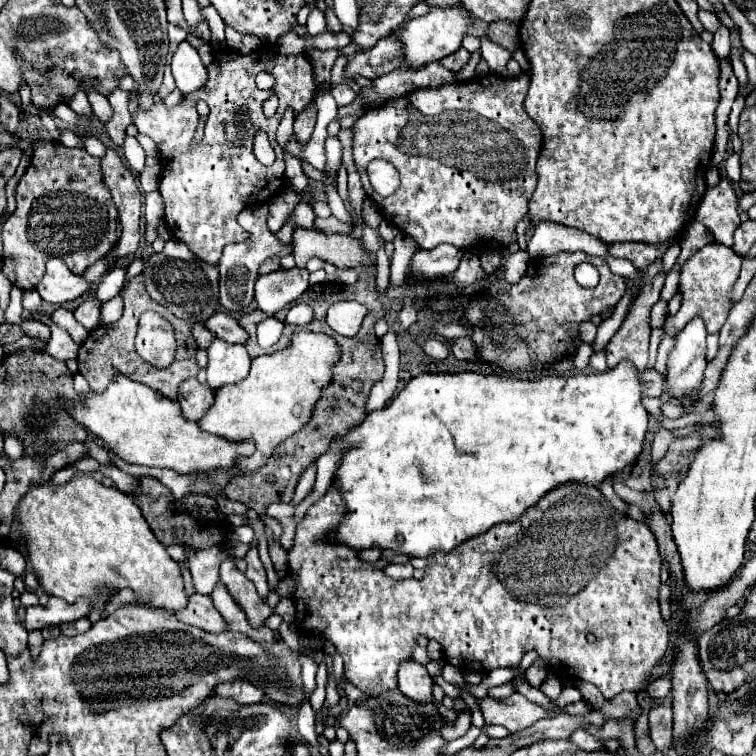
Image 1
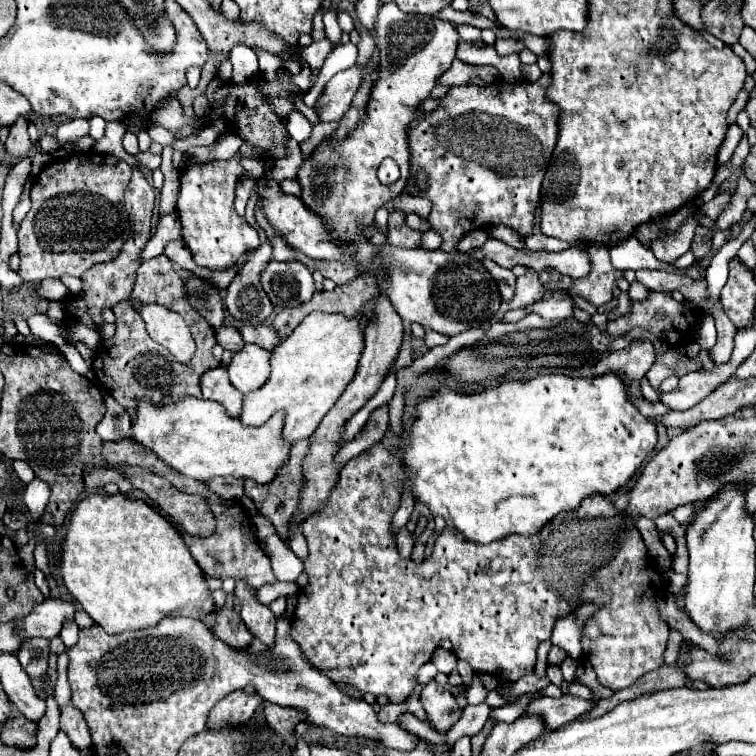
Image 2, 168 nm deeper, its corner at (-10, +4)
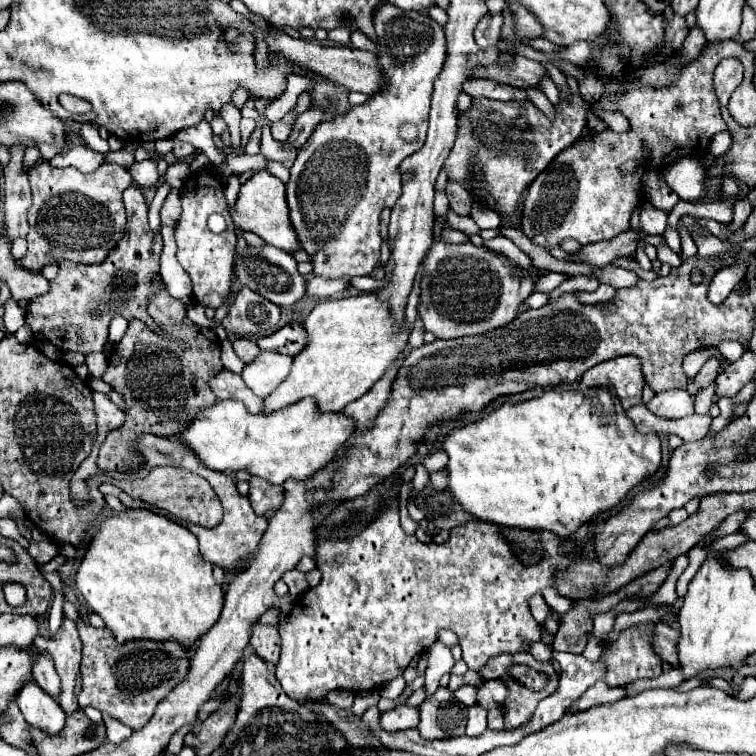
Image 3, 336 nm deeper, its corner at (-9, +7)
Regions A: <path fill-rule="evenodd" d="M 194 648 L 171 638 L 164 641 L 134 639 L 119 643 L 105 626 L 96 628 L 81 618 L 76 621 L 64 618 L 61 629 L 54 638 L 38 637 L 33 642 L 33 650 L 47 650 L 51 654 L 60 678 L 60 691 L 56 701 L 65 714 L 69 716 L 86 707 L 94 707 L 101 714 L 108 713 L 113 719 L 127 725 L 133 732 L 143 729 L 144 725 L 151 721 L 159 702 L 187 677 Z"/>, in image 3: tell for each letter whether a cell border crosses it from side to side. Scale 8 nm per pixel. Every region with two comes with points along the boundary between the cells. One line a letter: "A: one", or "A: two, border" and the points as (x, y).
A: two, border (76, 621), (75, 626), (81, 641), (81, 687), (77, 695), (80, 709)

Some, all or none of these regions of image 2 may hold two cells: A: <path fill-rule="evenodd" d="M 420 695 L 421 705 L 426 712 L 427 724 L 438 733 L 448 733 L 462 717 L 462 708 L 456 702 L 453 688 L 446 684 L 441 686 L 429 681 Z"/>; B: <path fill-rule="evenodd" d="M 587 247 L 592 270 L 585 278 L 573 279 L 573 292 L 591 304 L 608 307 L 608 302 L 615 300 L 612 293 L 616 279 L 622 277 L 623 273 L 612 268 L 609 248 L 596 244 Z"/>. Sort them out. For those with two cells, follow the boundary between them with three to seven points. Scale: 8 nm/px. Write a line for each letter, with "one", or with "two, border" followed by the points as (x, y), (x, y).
A: one
B: one

